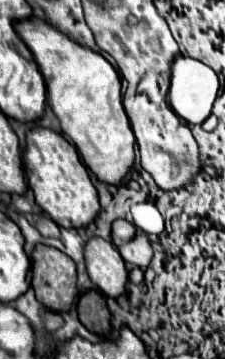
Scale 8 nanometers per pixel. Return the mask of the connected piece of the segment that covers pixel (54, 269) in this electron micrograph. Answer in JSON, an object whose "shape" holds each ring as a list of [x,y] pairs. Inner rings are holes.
{"shape":[[[35,247],[31,283],[37,301],[55,313],[67,313],[79,297],[77,269],[73,267],[73,261],[53,247]]]}

